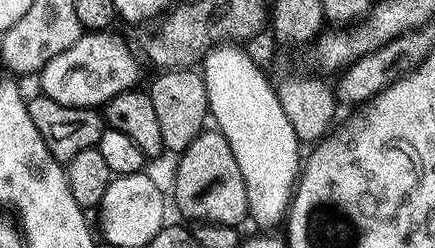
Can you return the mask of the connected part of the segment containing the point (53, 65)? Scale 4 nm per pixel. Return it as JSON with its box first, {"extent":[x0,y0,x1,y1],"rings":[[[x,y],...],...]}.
{"extent":[38,30,140,108],"rings":[[[111,30],[85,32],[68,51],[49,60],[38,74],[41,94],[68,107],[99,108],[116,95],[139,84],[140,65],[137,54]]]}

